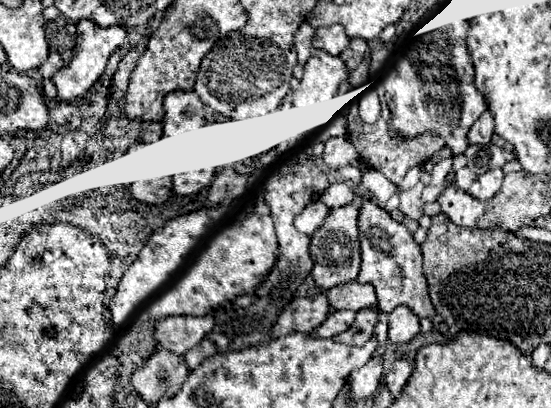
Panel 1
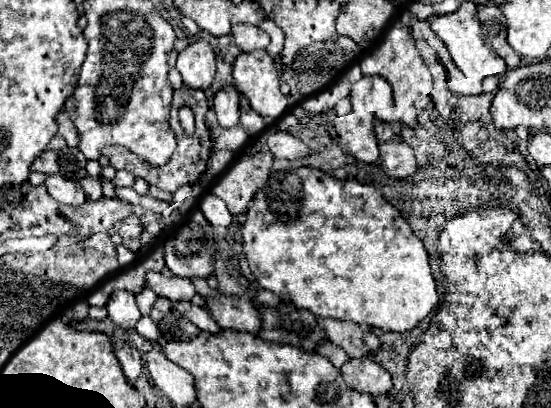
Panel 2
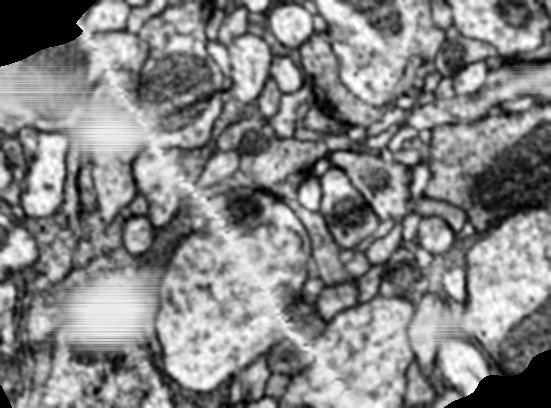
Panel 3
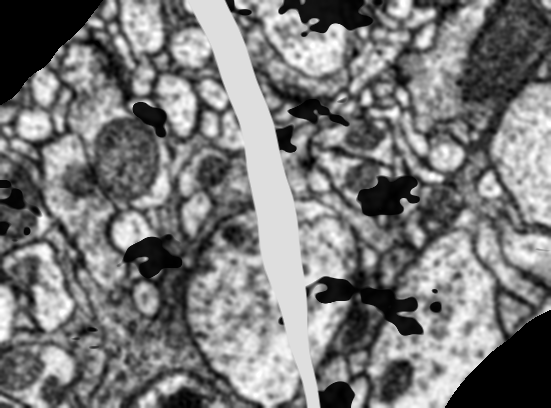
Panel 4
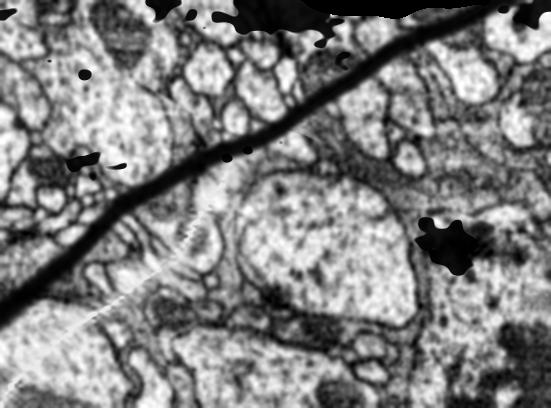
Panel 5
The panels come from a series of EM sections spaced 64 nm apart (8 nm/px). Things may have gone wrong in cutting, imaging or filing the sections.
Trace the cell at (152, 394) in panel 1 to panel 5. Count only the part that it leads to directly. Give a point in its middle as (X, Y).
(370, 370)

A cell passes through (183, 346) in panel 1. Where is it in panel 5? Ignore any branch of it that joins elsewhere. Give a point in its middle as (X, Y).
(369, 345)

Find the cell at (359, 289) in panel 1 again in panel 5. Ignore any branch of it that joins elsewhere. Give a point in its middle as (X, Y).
(193, 291)

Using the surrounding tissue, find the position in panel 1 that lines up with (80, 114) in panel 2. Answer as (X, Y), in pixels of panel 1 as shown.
(473, 107)

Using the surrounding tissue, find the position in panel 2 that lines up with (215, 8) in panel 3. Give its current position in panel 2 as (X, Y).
(259, 13)

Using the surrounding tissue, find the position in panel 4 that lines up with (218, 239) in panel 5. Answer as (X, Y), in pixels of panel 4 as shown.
(347, 199)

